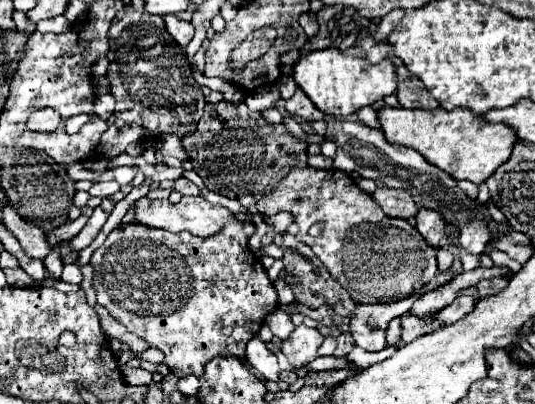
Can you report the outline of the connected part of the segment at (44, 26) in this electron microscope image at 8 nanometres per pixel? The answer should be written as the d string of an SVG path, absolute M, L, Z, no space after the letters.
M65 16L47 18L47 20L41 20L41 22L37 24L37 30L39 30L39 32L55 32L55 34L59 34L59 32L65 32L65 30L69 30L69 28L71 28L71 24L65 20Z

